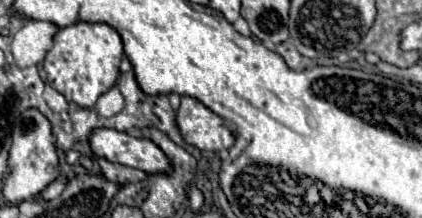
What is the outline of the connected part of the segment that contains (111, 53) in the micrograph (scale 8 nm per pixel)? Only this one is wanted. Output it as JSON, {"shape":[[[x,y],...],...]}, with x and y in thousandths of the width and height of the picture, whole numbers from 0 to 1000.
{"shape":[[[178,106],[149,124],[126,170],[126,216],[102,280],[111,381],[154,436],[159,463],[216,500],[230,454],[258,417],[282,353],[282,289],[291,271],[291,197],[282,151],[249,106]]]}

